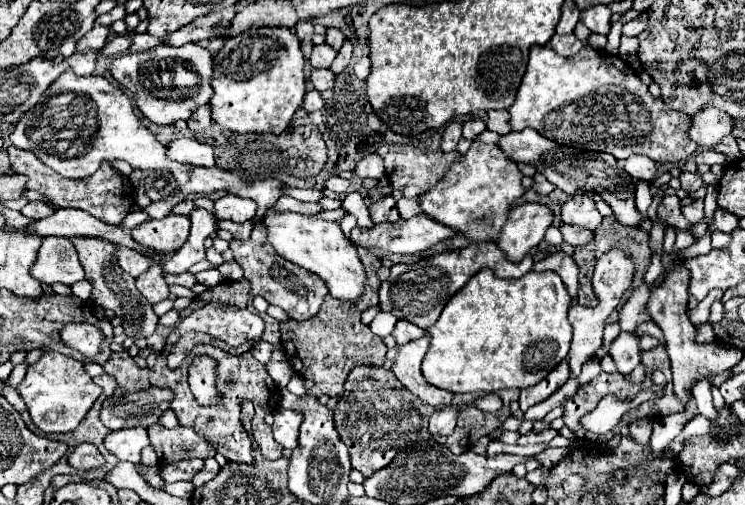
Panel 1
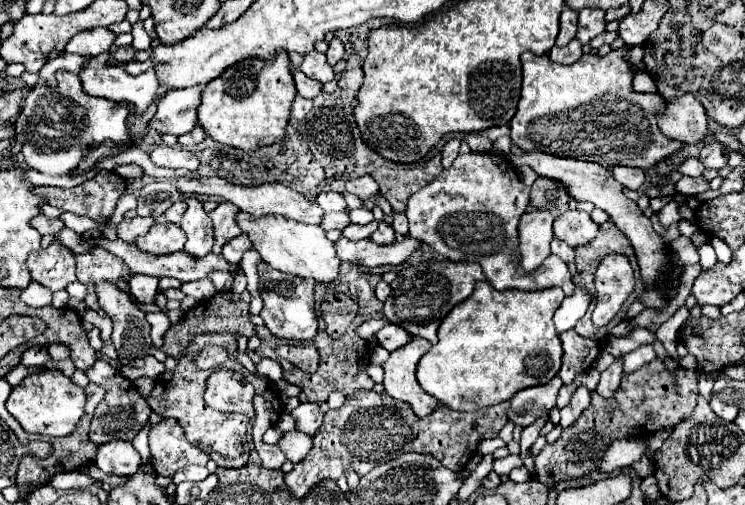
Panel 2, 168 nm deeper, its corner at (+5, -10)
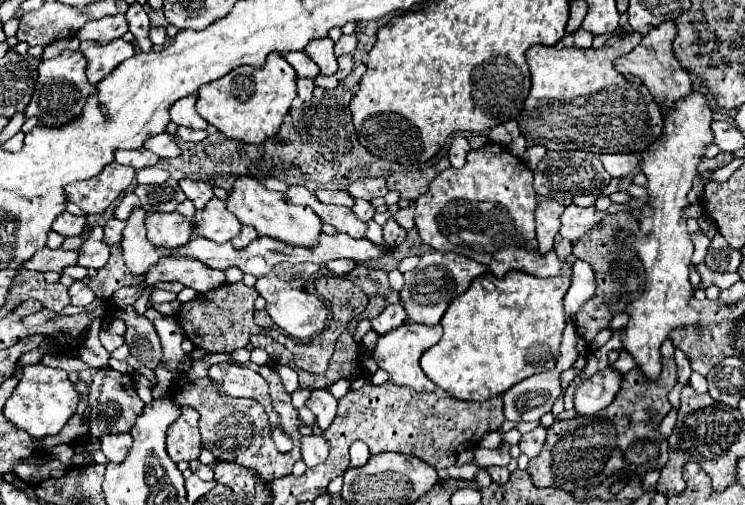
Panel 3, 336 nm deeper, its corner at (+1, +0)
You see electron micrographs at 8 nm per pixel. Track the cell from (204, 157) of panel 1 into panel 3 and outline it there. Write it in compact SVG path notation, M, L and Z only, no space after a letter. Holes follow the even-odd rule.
M155 134L145 140L145 148L157 154L159 158L177 158L179 156L179 146L171 134Z

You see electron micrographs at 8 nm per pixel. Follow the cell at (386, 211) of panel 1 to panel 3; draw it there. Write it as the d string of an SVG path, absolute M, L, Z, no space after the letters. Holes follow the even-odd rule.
M389 218L387 224L383 226L383 238L385 238L385 242L387 242L391 248L403 244L405 234L407 234L407 232L401 230L401 226L397 226L397 222L395 222L393 218Z

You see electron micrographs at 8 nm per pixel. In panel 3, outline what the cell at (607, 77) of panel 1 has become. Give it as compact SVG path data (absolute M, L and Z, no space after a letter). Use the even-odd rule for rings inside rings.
M631 32L621 38L615 46L603 48L565 48L565 46L531 46L527 50L527 64L531 72L531 92L525 100L525 108L519 116L521 136L529 146L541 144L547 150L589 150L593 154L607 152L631 152L641 154L659 136L663 126L663 114L651 92L643 84L633 84L625 80L615 68L613 60L627 54L637 46L641 34Z

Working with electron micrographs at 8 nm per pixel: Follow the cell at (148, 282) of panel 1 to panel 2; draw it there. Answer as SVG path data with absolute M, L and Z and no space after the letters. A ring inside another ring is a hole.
M133 274L133 278L129 280L129 288L139 304L155 304L155 298L159 294L159 278Z

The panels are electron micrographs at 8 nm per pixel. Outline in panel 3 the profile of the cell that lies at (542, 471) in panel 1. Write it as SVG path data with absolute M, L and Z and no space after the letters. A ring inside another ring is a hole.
M539 426L539 428L535 428L535 430L527 432L527 434L523 434L523 438L519 442L521 452L525 456L529 456L529 458L535 458L541 452L543 444L545 444L545 434L547 434L547 430L543 426Z

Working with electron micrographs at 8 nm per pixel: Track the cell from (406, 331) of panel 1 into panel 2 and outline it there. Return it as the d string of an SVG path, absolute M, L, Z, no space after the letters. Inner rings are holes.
M385 324L385 326L375 334L375 338L377 338L377 342L379 342L385 350L393 352L393 350L399 350L399 348L403 348L405 344L409 344L413 336L409 336L409 332L405 332L405 328L397 328L395 324Z

